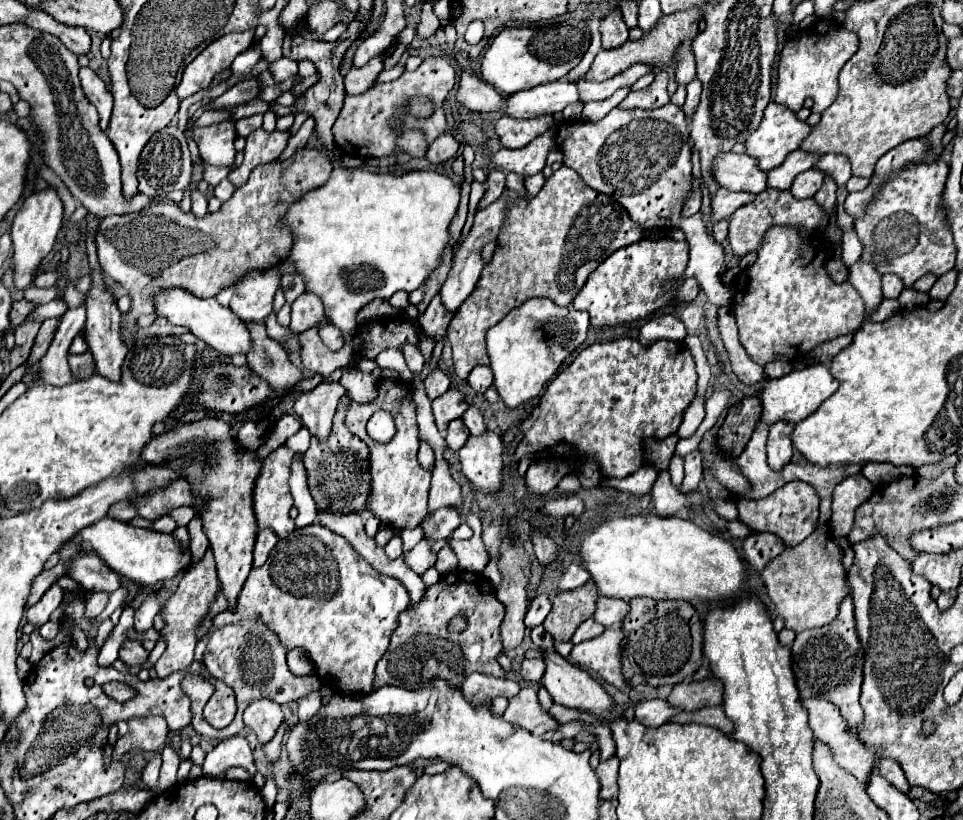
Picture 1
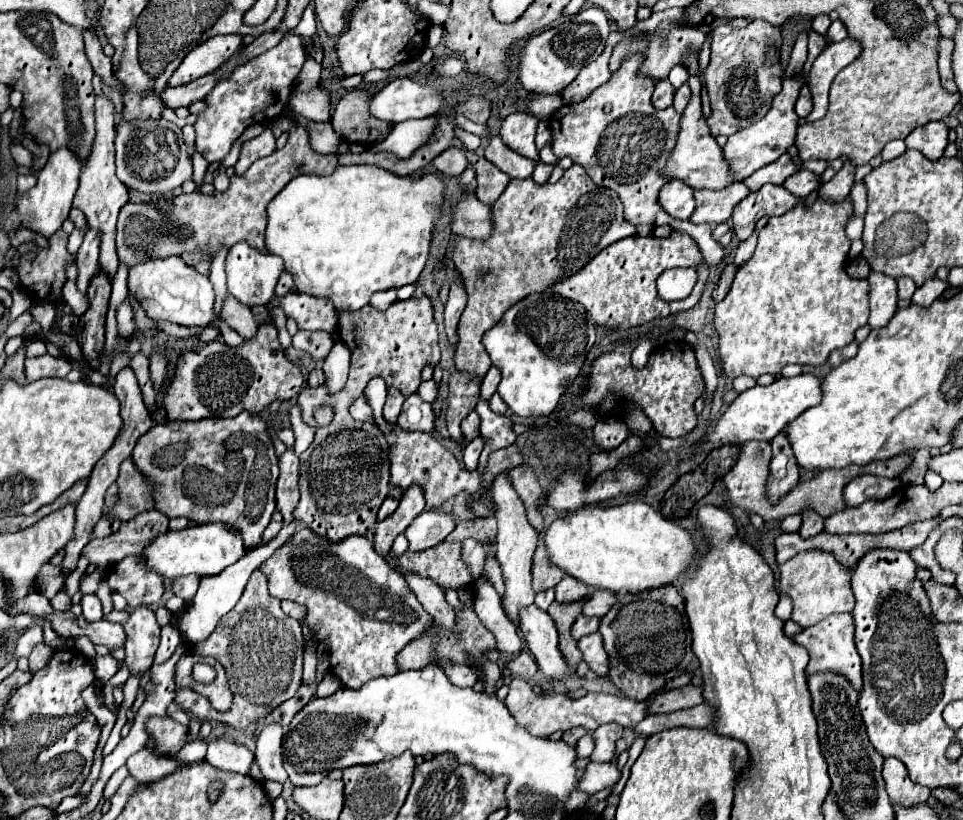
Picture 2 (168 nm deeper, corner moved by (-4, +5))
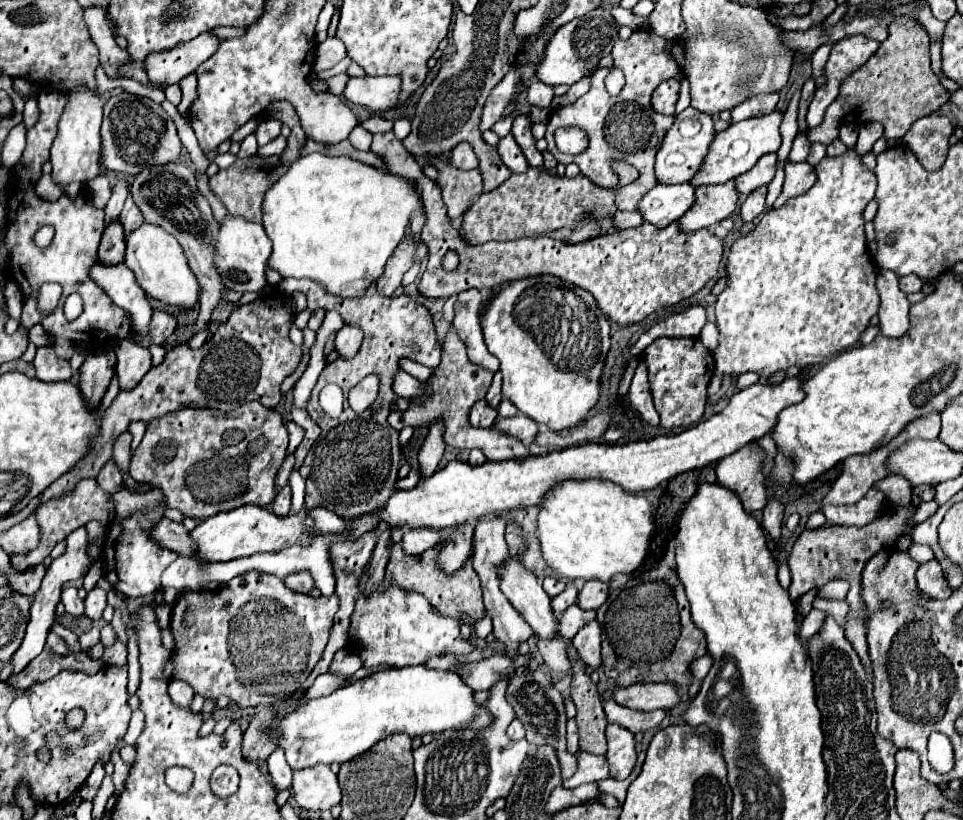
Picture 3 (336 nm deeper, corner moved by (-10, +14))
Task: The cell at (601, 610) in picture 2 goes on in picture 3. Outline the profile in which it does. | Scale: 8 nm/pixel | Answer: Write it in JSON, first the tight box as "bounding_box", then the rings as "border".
{"bounding_box":[578,580,608,610],"border":[[[590,580],[578,592],[578,606],[582,610],[598,610],[608,598],[608,584],[600,580]]]}

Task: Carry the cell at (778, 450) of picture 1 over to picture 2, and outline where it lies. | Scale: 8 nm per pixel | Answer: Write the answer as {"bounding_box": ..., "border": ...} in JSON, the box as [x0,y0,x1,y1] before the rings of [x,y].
{"bounding_box":[768,433,798,501],"border":[[[778,433],[772,439],[772,463],[770,463],[770,481],[768,495],[770,501],[778,501],[798,483],[798,463],[794,451],[784,433]]]}

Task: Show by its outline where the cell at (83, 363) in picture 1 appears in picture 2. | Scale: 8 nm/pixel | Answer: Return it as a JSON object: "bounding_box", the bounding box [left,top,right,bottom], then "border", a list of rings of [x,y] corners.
{"bounding_box":[25,339,46,357],"border":[[[25,339],[26,342],[26,356],[38,357],[46,354],[46,344],[41,340]]]}

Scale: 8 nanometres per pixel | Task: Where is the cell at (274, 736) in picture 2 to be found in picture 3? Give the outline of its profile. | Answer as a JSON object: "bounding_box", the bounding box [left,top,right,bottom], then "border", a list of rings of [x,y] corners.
{"bounding_box":[268,748,292,790],"border":[[[276,748],[268,758],[268,772],[276,790],[288,790],[292,784],[292,768],[288,766],[282,748]]]}

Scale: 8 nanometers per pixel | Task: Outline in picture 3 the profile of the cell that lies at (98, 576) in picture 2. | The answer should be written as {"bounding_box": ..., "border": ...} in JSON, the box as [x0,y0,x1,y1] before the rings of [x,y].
{"bounding_box":[10,528,90,674],"border":[[[76,528],[74,532],[70,532],[68,538],[66,538],[66,544],[68,544],[66,552],[60,558],[52,560],[52,564],[46,570],[46,576],[44,576],[44,580],[40,584],[40,590],[38,590],[38,594],[32,600],[30,622],[28,622],[28,628],[26,628],[26,636],[24,636],[20,648],[14,652],[12,660],[10,660],[12,674],[18,674],[32,658],[36,658],[42,652],[42,648],[46,644],[46,636],[50,632],[50,626],[54,624],[54,618],[56,618],[56,606],[60,602],[62,586],[68,584],[68,582],[72,582],[72,580],[76,580],[76,578],[82,578],[88,572],[88,568],[90,568],[90,558],[86,556],[86,544],[88,544],[88,540],[86,540],[86,528]]]}

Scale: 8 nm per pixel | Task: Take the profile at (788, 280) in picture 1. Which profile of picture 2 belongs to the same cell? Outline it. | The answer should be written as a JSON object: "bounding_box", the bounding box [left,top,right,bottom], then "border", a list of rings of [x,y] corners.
{"bounding_box":[714,197,868,377],"border":[[[850,197],[836,205],[822,199],[806,209],[800,201],[794,211],[780,217],[770,217],[758,233],[758,247],[750,261],[746,261],[732,283],[728,295],[716,305],[714,325],[720,335],[718,351],[724,373],[728,377],[764,373],[780,373],[788,363],[824,365],[830,351],[840,349],[854,341],[854,331],[868,323],[868,281],[850,279],[844,263],[850,249],[850,239],[844,233],[844,223],[852,213]]]}

